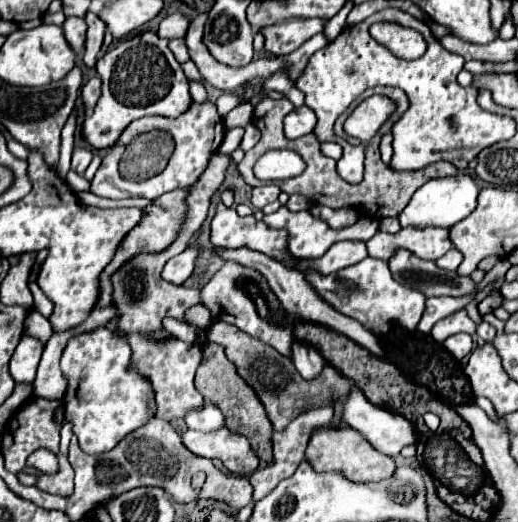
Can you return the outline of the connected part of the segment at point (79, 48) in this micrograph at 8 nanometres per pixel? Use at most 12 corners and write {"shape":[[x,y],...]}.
{"shape":[[67,16],[63,22],[69,46],[83,54],[85,20]]}

